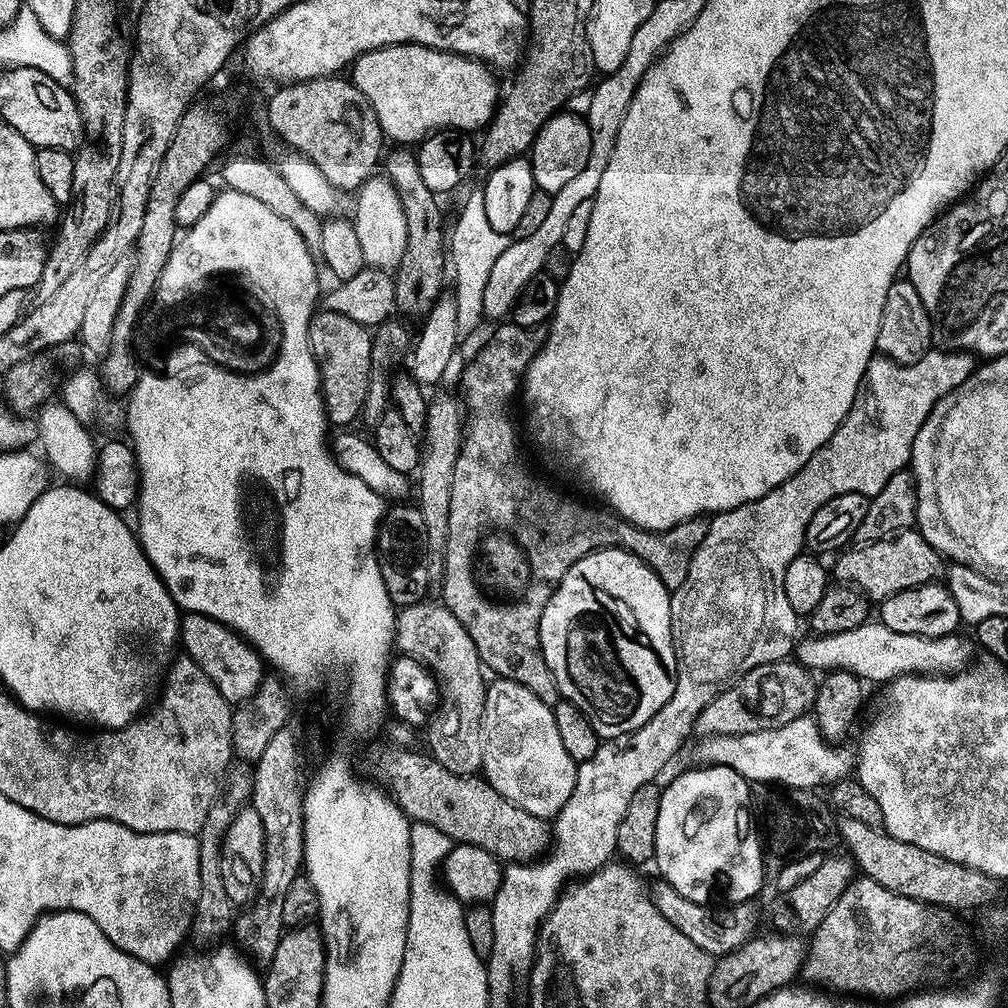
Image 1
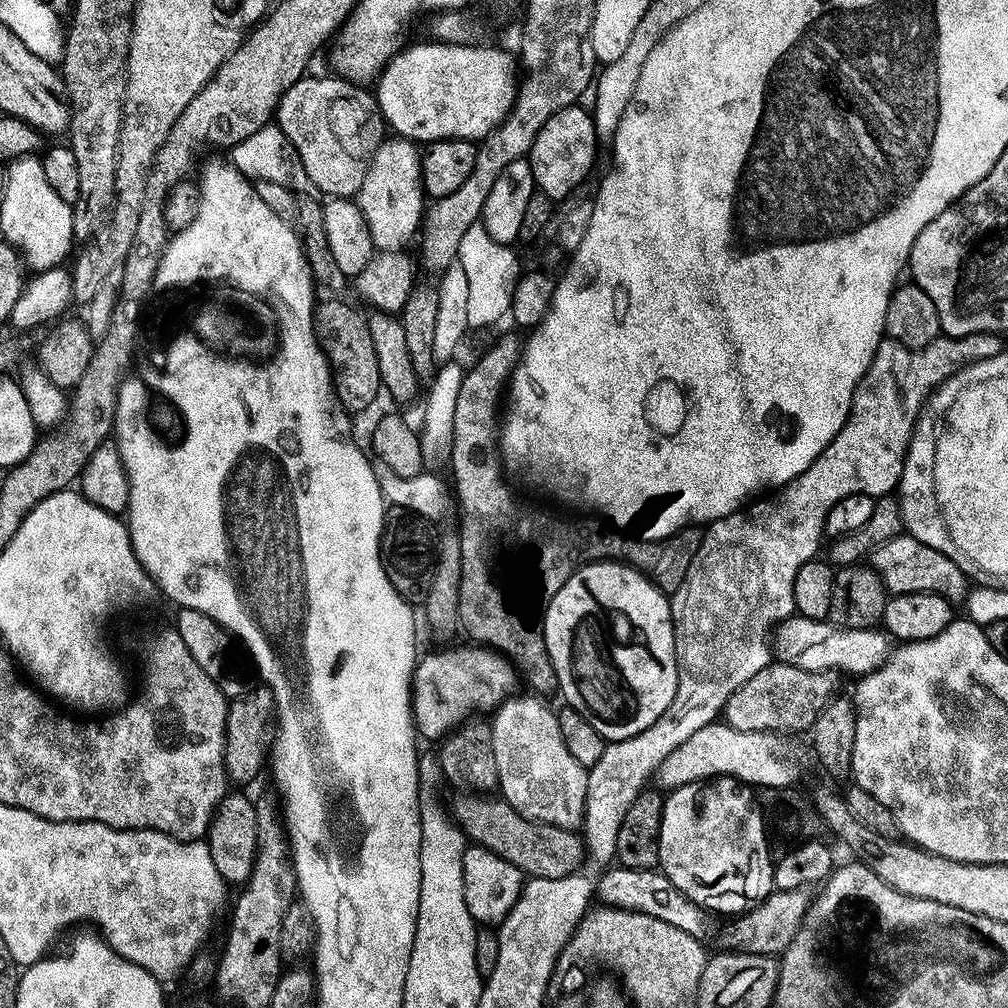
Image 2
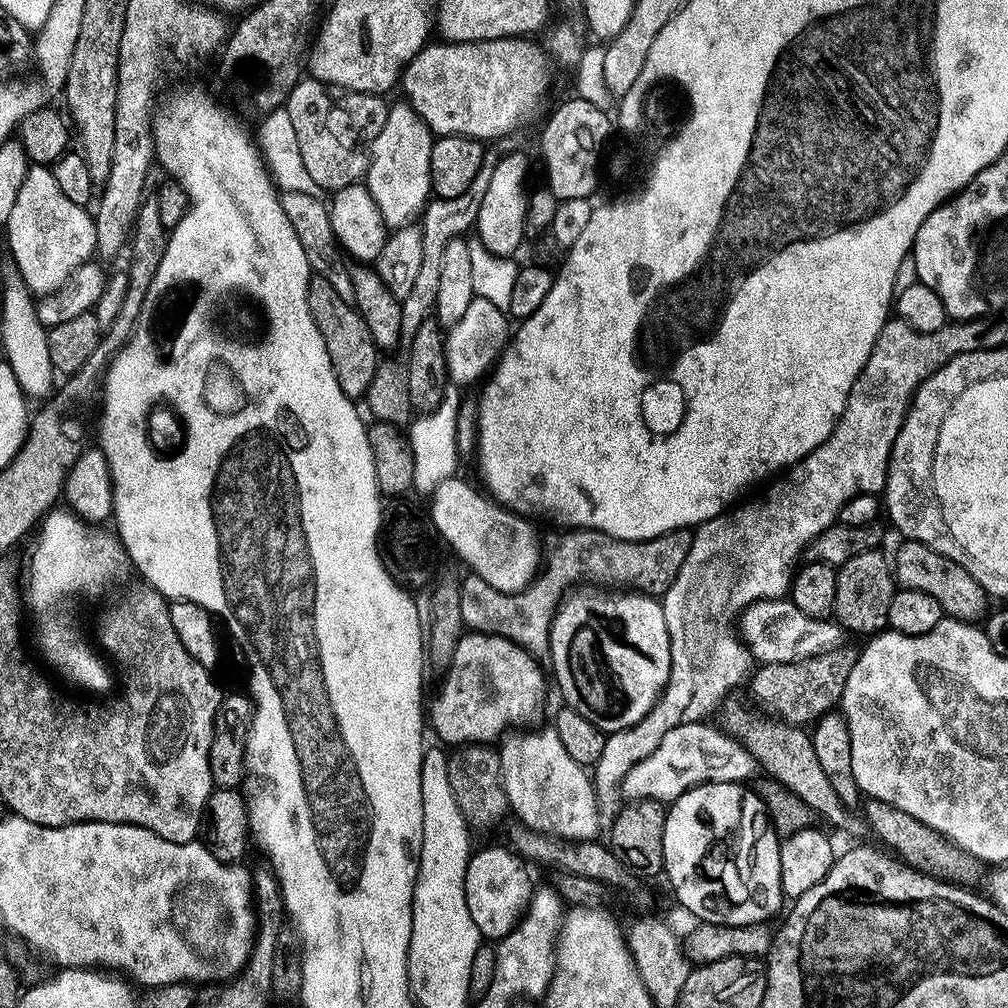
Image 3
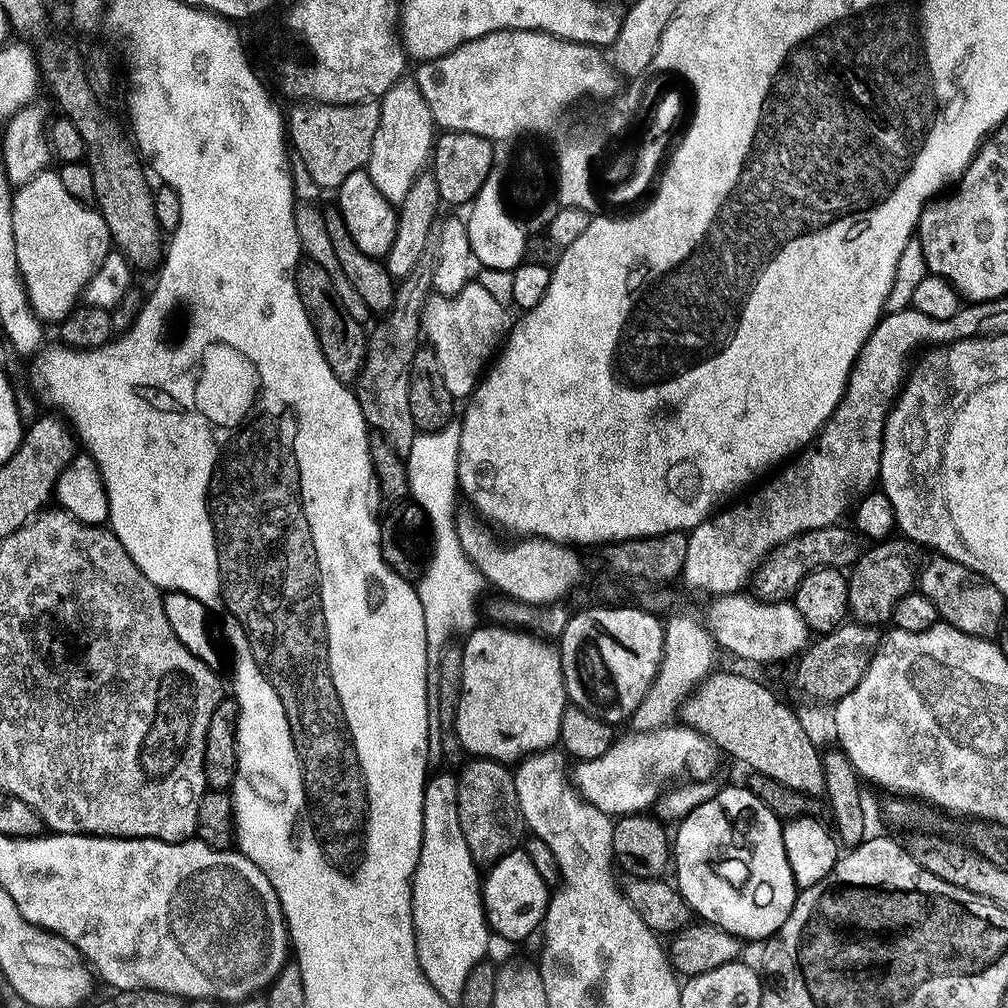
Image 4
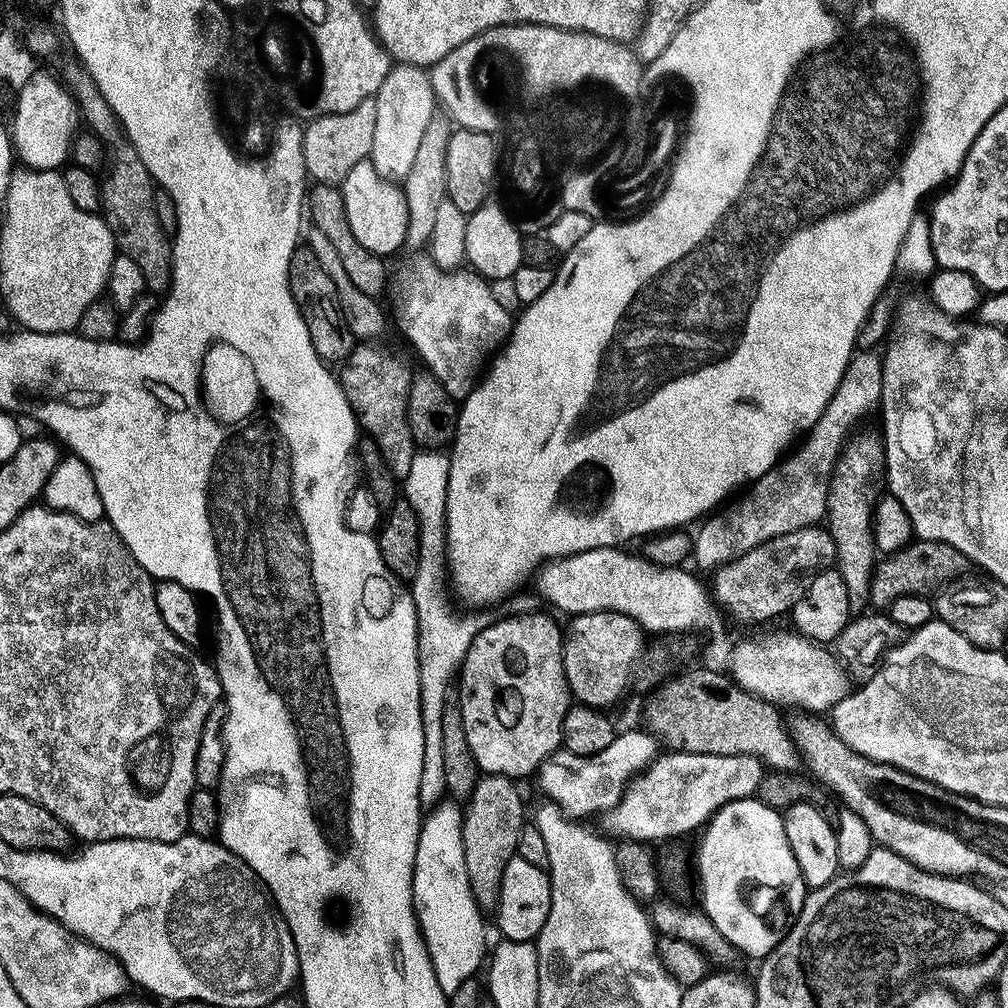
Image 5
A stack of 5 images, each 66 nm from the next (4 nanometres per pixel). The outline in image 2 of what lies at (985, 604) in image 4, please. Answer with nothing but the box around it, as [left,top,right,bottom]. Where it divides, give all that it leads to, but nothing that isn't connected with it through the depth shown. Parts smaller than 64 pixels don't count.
[870,534,970,602]

